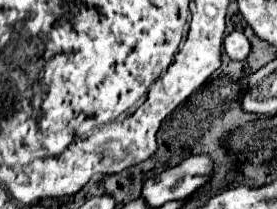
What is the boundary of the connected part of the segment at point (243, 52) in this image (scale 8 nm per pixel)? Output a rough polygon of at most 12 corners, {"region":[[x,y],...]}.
{"region":[[241,32],[227,34],[225,54],[243,60],[249,54],[249,40]]}

